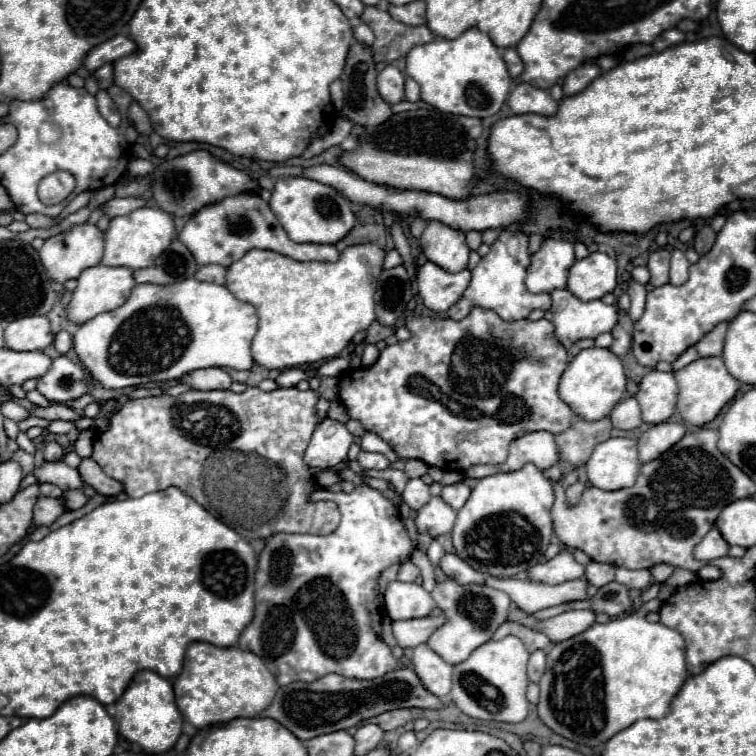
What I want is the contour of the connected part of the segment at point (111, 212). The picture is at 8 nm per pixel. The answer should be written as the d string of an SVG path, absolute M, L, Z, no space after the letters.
M114 197L108 203L104 203L102 209L104 209L104 215L108 215L112 219L112 217L118 217L118 215L128 215L134 209L144 207L144 205L146 205L146 201L140 199L140 197L124 197L124 199Z

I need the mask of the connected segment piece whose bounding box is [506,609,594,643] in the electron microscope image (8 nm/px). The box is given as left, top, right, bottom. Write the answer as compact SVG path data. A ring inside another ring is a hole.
M512 609L512 611L508 611L506 621L514 621L528 629L542 631L554 643L560 643L560 641L566 641L566 639L586 631L590 625L594 625L594 613L592 611L566 611L566 613L560 613L550 619L536 619L522 609Z

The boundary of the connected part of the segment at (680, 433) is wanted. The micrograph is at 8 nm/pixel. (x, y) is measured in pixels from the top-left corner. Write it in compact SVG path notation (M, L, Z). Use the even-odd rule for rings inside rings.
M666 421L666 423L660 423L660 425L652 425L638 439L640 461L648 463L648 461L660 457L660 453L664 453L672 445L676 445L676 441L680 441L680 437L684 437L684 433L686 433L686 427L682 423Z

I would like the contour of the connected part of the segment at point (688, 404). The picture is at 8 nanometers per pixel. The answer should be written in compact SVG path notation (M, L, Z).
M722 357L696 359L690 365L686 365L684 369L676 371L674 377L676 377L678 389L680 389L676 409L686 423L696 425L696 427L702 427L704 423L712 421L720 413L720 409L736 395L736 391L740 387L740 383L728 373Z

